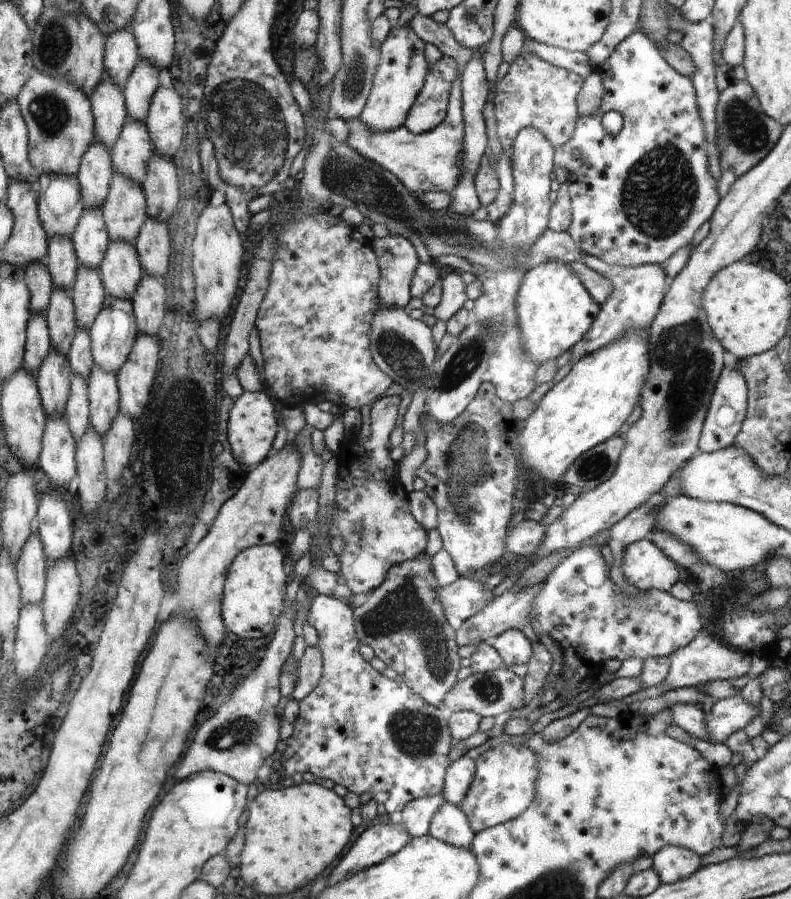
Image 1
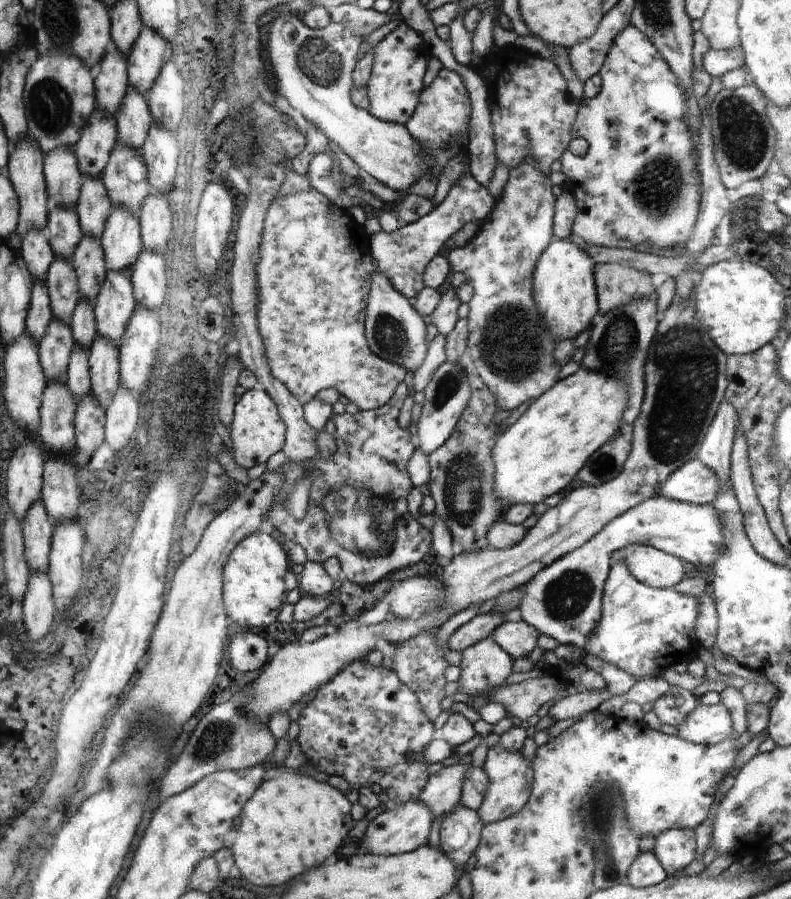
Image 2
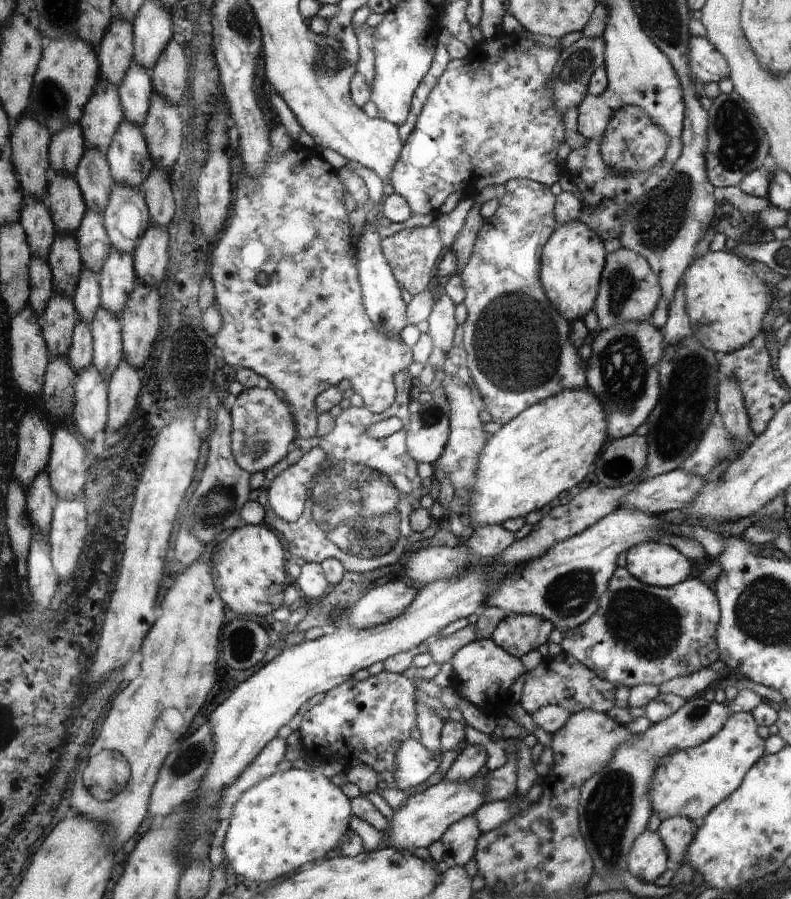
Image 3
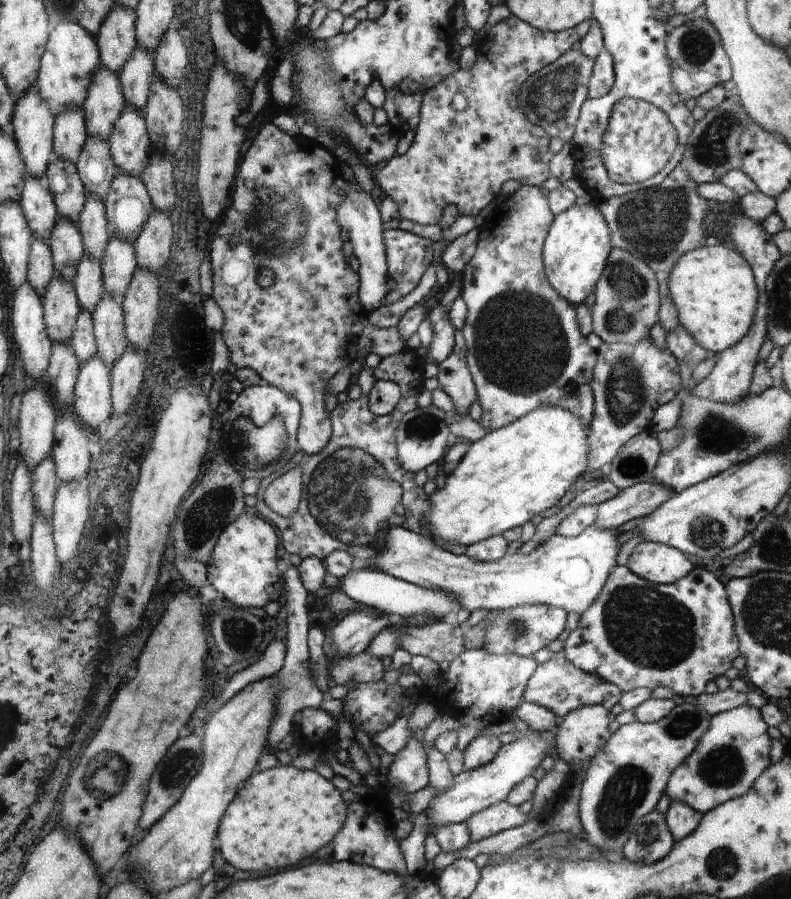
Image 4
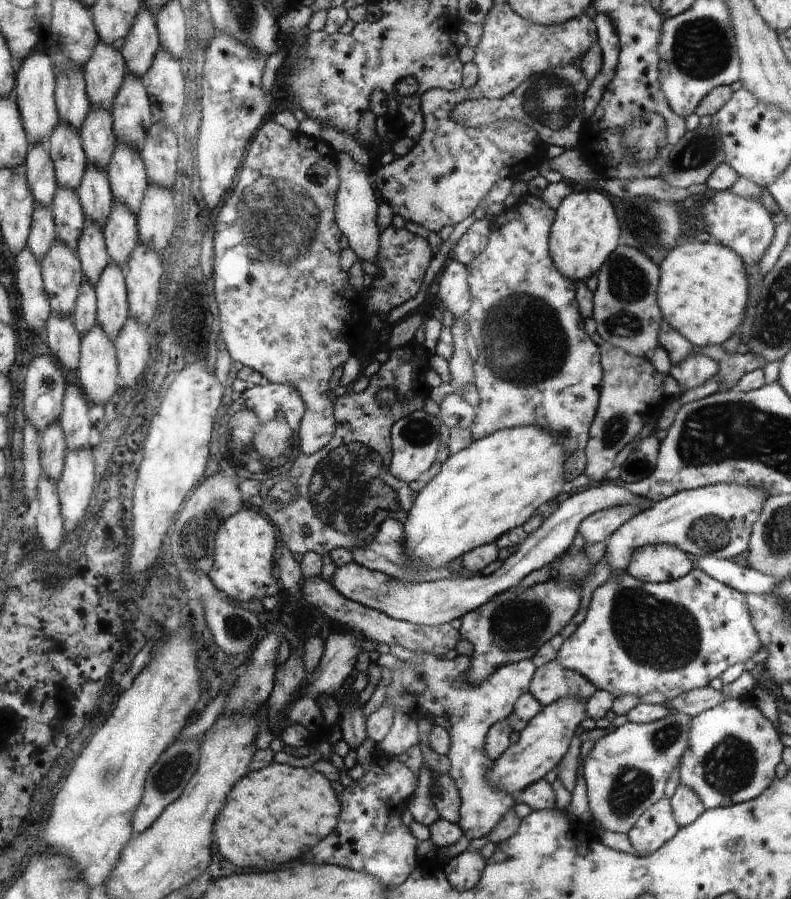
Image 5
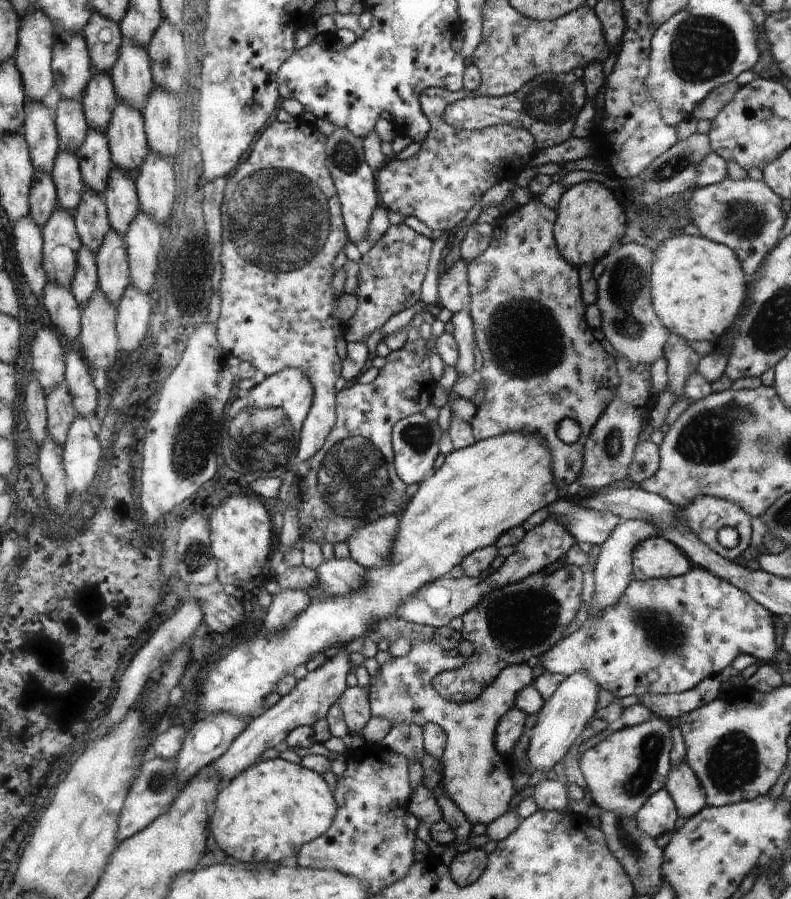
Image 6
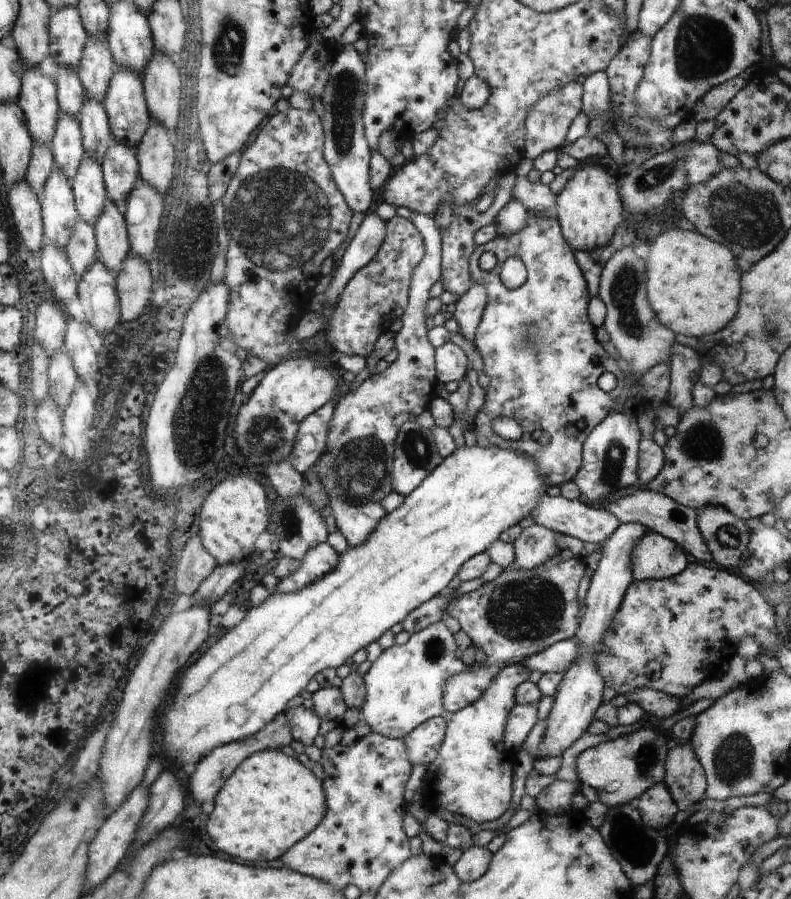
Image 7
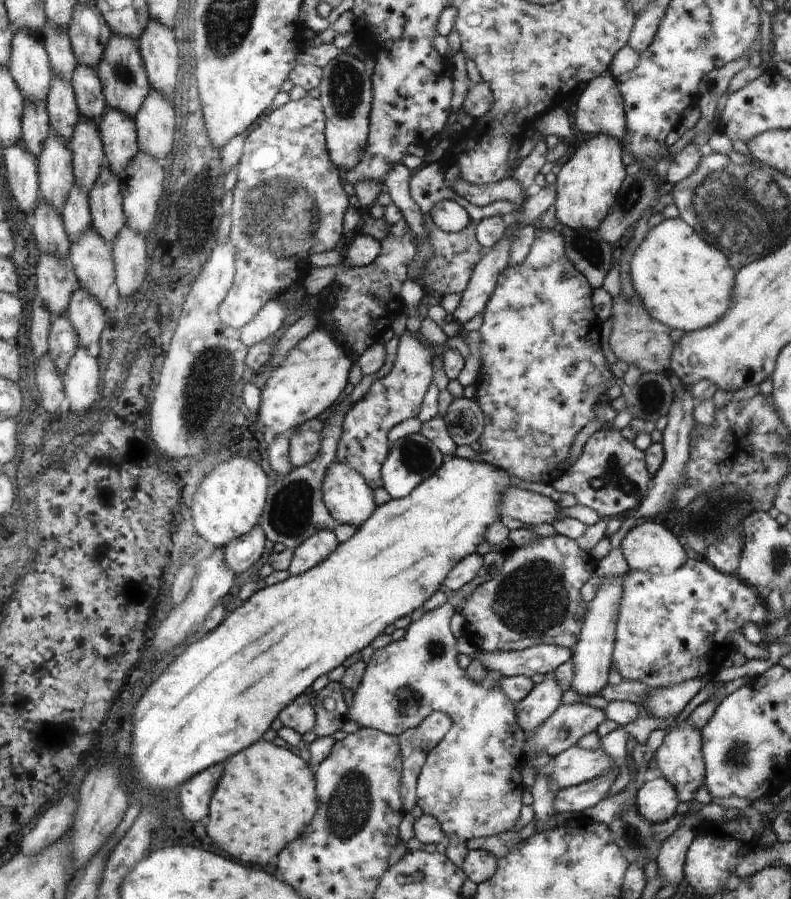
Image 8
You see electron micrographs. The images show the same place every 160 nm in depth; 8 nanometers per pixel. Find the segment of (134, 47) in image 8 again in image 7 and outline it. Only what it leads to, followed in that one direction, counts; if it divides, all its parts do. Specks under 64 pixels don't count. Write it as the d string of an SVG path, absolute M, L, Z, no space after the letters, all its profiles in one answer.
M115 66L113 78L109 84L109 90L102 102L105 105L105 111L108 113L109 120L112 123L113 136L134 148L134 150L141 144L141 140L150 127L152 120L147 109L143 80L140 74L132 69Z

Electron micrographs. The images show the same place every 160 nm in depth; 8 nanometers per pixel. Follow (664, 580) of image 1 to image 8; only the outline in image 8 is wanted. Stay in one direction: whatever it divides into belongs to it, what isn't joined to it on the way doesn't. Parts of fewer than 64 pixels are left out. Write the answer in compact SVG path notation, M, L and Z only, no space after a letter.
M642 520L638 522L628 534L624 536L621 547L626 562L632 571L642 571L645 573L662 573L672 575L674 571L680 570L686 564L686 551L675 534L671 530L666 530L662 526L662 521Z

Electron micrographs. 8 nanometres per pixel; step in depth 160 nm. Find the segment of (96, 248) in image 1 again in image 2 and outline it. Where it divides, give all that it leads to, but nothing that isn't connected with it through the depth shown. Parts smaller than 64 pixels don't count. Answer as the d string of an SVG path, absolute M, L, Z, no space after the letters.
M85 178L80 200L75 208L84 236L100 240L113 212L109 193L98 179Z

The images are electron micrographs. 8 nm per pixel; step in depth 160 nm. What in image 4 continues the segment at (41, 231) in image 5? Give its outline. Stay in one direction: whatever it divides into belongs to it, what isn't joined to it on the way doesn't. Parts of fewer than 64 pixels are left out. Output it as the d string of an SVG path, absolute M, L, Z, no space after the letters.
M33 238L29 252L28 282L42 298L56 274L48 244Z

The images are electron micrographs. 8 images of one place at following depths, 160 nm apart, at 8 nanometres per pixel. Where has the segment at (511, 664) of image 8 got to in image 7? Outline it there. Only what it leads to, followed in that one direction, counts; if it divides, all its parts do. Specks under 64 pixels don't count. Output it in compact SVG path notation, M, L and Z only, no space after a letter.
M572 637L553 644L544 651L532 655L525 660L524 666L532 670L539 670L544 673L562 673L569 670L571 664L580 654L579 640Z

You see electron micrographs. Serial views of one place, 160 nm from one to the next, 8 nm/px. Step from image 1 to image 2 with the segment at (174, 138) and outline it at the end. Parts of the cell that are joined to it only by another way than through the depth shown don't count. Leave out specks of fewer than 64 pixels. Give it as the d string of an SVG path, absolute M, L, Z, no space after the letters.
M171 60L164 64L146 96L153 120L174 133L184 114L184 80Z

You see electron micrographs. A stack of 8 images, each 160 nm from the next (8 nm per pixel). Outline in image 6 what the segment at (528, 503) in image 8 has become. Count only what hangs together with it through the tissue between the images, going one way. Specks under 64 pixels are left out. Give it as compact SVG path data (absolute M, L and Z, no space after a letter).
M566 496L548 507L548 510L551 517L556 517L558 522L566 526L576 542L588 543L598 548L621 522L621 518L614 513L578 507Z

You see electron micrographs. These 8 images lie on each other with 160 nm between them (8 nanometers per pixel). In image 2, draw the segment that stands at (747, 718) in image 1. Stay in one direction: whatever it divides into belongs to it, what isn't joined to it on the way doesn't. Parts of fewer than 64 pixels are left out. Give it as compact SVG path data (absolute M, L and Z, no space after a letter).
M699 702L676 728L678 737L703 746L722 743L735 732L732 713L721 702L716 705L703 705Z

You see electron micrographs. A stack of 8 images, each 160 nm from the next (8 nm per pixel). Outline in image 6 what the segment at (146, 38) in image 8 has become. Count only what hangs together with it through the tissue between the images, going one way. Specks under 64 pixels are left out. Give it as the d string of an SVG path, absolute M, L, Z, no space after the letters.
M156 86L142 116L146 116L145 133L149 150L162 158L172 158L180 146L180 108L176 95Z

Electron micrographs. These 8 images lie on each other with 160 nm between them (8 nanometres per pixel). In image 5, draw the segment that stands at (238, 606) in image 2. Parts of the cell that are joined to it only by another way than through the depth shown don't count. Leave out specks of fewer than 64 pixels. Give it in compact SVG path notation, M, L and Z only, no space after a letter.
M245 506L221 523L213 546L213 565L207 575L218 591L244 602L269 595L268 588L278 582L276 576L270 574L276 552L276 532L264 516Z

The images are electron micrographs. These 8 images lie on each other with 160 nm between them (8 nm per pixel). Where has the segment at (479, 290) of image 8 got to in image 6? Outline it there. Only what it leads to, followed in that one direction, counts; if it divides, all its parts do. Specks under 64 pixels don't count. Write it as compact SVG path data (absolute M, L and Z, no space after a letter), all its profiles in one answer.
M469 307L454 313L451 321L453 326L452 334L459 350L455 370L458 375L470 377L470 374L474 374L474 348L476 348L477 342L474 342L476 325L473 323Z

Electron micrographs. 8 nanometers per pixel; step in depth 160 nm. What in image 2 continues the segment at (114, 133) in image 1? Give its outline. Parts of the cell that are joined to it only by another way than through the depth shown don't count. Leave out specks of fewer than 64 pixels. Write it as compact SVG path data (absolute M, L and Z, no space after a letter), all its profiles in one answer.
M116 49L112 50L97 68L95 80L98 108L116 118L123 98L130 91L126 57Z

